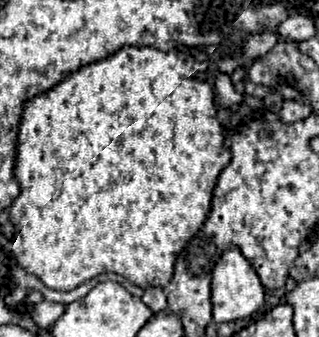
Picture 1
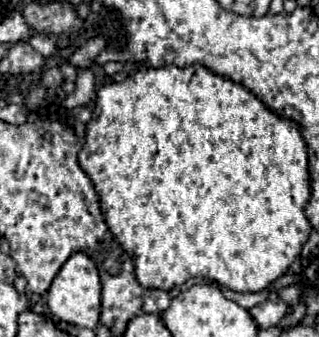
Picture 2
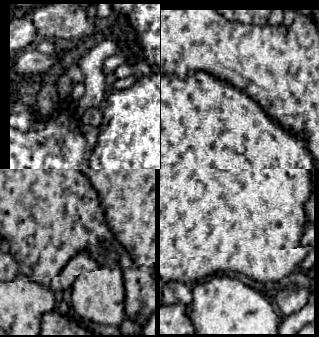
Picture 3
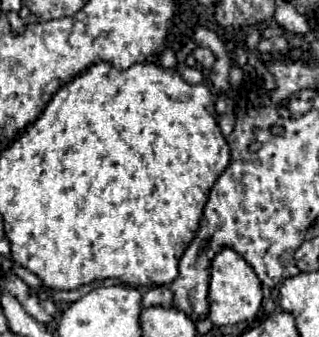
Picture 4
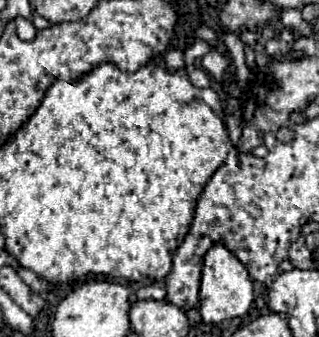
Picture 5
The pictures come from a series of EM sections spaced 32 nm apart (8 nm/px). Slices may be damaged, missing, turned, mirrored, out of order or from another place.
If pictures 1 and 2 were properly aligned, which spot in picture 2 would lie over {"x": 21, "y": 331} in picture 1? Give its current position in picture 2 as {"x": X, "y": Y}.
{"x": 288, "y": 333}

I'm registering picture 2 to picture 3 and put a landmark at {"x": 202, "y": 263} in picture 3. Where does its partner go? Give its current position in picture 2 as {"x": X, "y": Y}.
{"x": 182, "y": 270}

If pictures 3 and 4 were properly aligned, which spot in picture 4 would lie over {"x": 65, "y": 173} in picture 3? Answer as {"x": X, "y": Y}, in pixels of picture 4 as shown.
{"x": 240, "y": 167}

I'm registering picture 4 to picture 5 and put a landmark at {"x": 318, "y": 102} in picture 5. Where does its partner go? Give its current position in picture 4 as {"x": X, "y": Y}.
{"x": 311, "y": 98}

